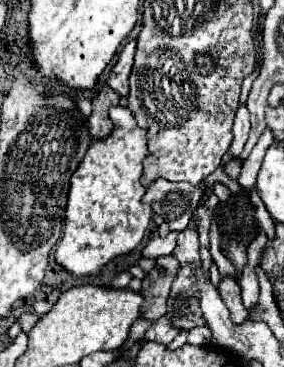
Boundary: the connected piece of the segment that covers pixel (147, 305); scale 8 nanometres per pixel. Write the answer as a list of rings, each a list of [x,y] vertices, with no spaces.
[[[165,255],[165,257],[157,259],[157,265],[143,279],[141,319],[147,319],[147,321],[153,323],[161,315],[165,315],[169,289],[171,289],[171,283],[173,283],[177,269],[179,269],[179,261],[173,255]]]

